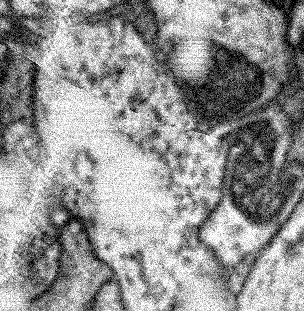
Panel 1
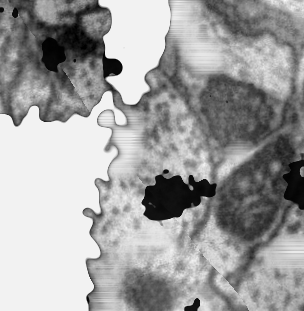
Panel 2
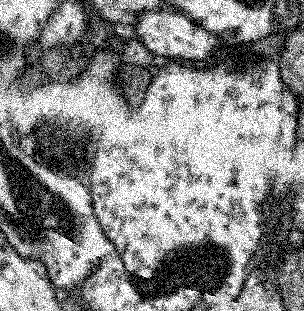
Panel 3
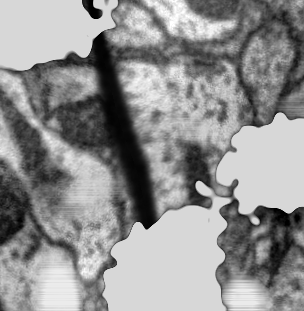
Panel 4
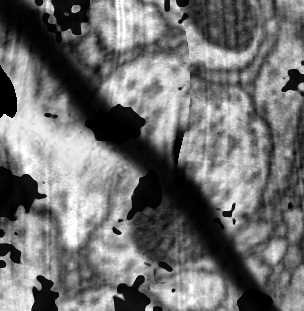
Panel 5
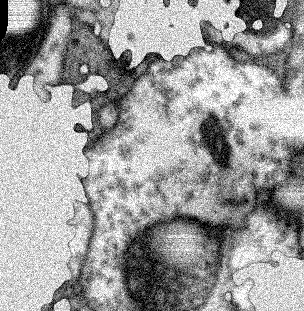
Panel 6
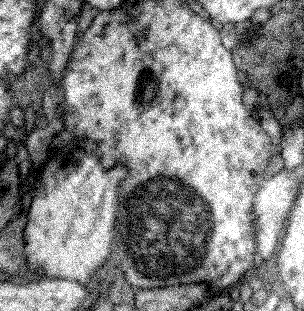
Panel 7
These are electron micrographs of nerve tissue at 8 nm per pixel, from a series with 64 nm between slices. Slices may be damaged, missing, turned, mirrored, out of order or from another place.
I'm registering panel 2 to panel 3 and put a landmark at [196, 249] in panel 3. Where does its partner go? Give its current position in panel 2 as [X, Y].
[140, 262]

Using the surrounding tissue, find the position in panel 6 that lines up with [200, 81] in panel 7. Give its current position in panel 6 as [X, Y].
[158, 113]

